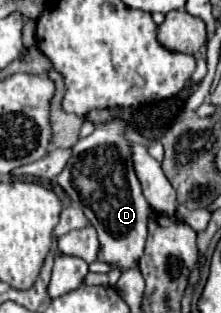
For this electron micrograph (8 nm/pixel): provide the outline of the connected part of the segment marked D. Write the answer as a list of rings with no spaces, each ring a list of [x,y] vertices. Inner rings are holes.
[[[112,118],[110,122],[104,122],[104,124],[96,126],[96,130],[90,136],[80,138],[76,142],[76,146],[72,148],[72,156],[70,156],[66,168],[58,176],[58,184],[70,196],[72,206],[80,208],[86,214],[86,218],[90,220],[90,224],[96,228],[96,232],[98,232],[98,240],[100,240],[98,260],[116,264],[122,270],[138,266],[138,260],[140,260],[140,256],[144,252],[146,234],[148,234],[148,218],[152,214],[150,204],[142,196],[140,180],[136,178],[136,172],[134,172],[134,166],[132,166],[132,150],[130,150],[132,144],[126,138],[126,130],[128,130],[128,124],[124,120],[120,120],[120,118]]]

